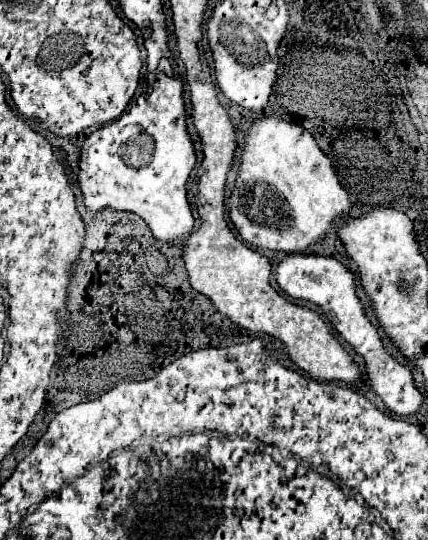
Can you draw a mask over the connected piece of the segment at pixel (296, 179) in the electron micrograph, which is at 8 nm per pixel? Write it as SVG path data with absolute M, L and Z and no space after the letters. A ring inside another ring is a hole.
M262 118L252 124L250 134L244 142L236 188L228 200L230 220L250 246L276 250L284 254L310 252L314 246L324 242L324 236L334 224L334 220L346 216L350 210L352 210L350 196L342 188L334 172L332 160L320 150L320 146L316 144L316 140L308 130L278 118Z

